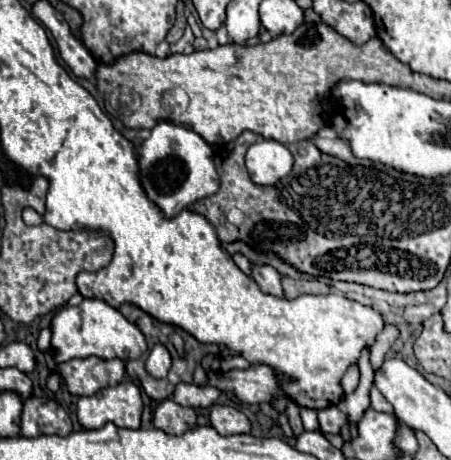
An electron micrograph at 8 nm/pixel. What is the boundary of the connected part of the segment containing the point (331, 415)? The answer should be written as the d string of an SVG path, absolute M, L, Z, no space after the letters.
M336 406L318 410L318 420L320 420L320 432L332 432L332 434L340 434L342 424L346 424L346 416Z

